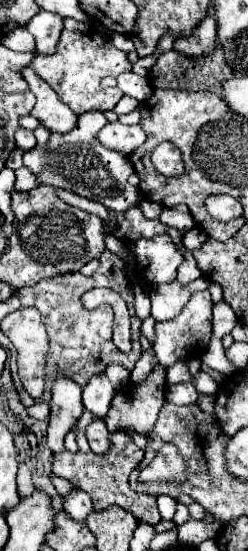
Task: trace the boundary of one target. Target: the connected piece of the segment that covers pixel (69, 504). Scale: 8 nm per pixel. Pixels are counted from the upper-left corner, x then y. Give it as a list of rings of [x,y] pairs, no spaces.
[[[77,490],[77,492],[69,494],[69,496],[65,496],[63,510],[73,520],[85,520],[93,512],[93,504],[91,504],[91,498],[87,494],[83,494],[83,490]]]

